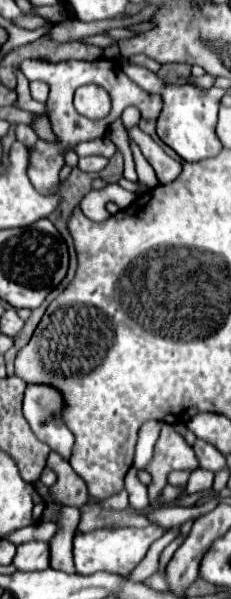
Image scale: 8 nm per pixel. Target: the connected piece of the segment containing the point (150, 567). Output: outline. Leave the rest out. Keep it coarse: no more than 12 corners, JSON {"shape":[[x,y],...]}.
{"shape":[[180,526],[172,527],[150,547],[148,557],[140,561],[128,577],[144,581],[158,571],[158,557]]}

